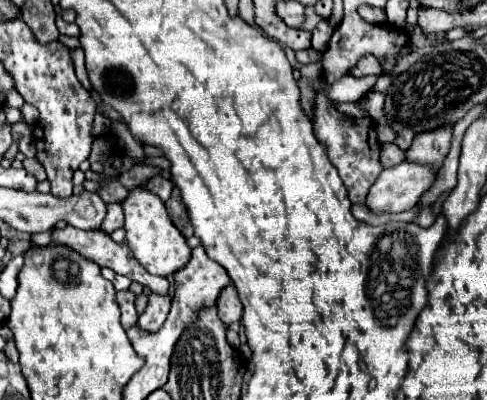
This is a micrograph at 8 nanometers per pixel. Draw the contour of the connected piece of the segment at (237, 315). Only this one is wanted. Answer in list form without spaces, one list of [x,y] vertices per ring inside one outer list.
[[[232,283],[226,285],[224,291],[220,291],[216,307],[218,307],[218,317],[224,325],[230,325],[230,323],[236,323],[242,319],[242,303],[240,303],[238,293]]]

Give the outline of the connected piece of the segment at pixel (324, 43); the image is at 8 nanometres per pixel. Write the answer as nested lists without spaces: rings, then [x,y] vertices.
[[[326,21],[318,23],[318,27],[312,31],[312,47],[318,49],[318,51],[324,51],[328,47],[328,41],[332,37],[332,31],[334,29]]]

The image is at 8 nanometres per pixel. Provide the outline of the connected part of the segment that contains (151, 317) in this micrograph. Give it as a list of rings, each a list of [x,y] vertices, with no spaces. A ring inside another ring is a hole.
[[[150,293],[148,297],[148,307],[146,311],[138,317],[138,325],[146,331],[158,331],[170,311],[170,295],[154,295]]]

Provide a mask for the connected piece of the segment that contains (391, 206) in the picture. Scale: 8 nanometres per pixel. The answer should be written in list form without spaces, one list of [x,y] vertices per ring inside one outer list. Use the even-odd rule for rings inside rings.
[[[402,161],[384,169],[368,193],[368,209],[374,213],[400,213],[412,209],[432,187],[436,169],[432,165]]]

